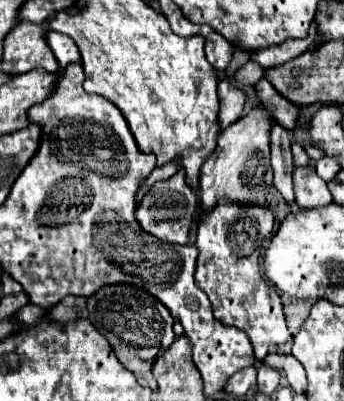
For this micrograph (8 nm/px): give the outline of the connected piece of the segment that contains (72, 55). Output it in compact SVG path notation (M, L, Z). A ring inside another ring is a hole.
M49 32L47 34L47 42L49 42L53 54L57 56L61 68L65 68L67 64L79 64L81 62L79 50L77 50L75 42L69 36L59 34L59 32Z

